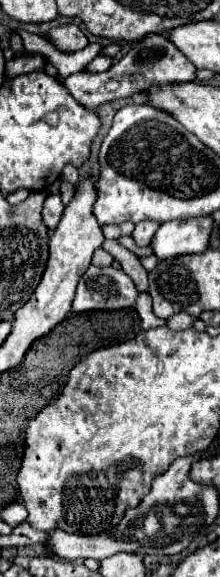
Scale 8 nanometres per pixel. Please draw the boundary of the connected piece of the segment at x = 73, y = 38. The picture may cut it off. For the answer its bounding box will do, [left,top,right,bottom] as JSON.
[46,24,88,52]

